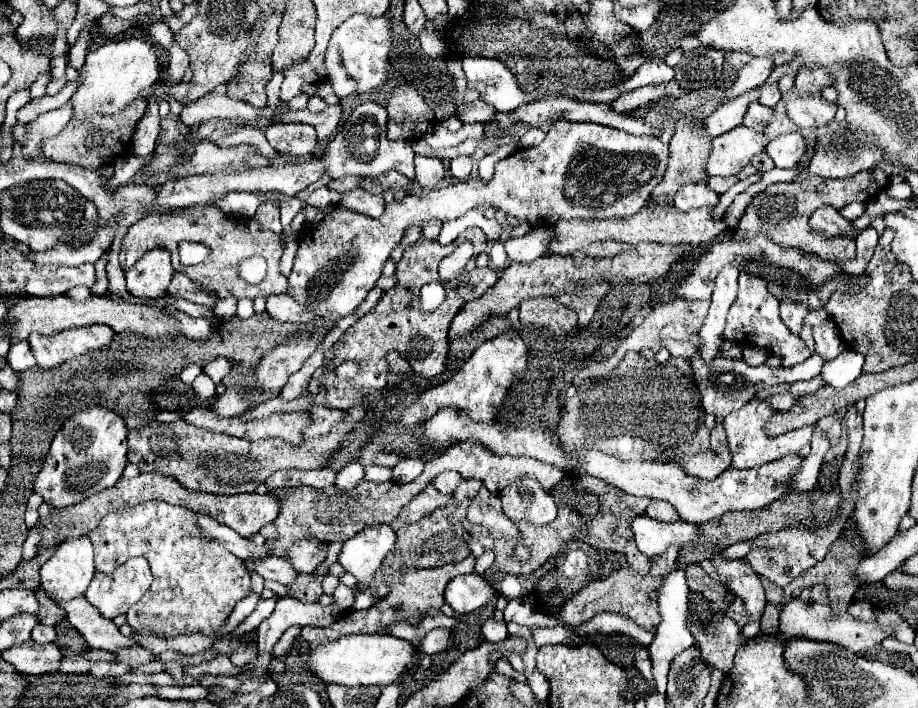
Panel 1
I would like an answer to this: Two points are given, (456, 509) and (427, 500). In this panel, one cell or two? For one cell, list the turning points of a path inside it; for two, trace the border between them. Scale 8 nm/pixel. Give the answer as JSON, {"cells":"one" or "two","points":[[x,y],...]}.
{"cells":"two","points":[[396,532],[399,526],[417,523],[422,517],[447,505],[450,499],[452,499],[451,495]]}

